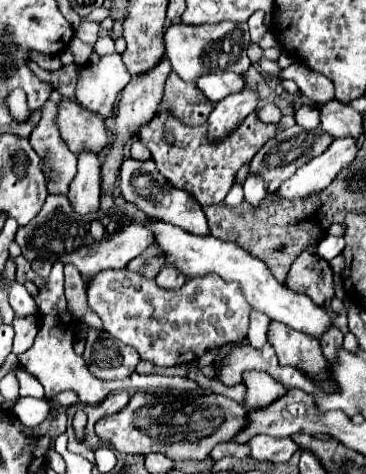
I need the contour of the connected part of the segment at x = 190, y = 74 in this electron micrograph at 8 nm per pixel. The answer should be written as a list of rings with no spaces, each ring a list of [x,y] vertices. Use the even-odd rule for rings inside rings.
[[[173,23],[167,31],[165,31],[165,55],[169,57],[173,71],[185,81],[185,83],[195,83],[201,75],[207,73],[217,73],[217,71],[233,71],[233,73],[245,73],[251,65],[249,57],[247,57],[247,47],[249,47],[249,29],[247,23],[213,23],[213,25],[201,25],[201,27],[193,27],[193,25],[185,25],[185,23]],[[231,35],[237,35],[237,47],[233,45],[229,51],[231,61],[227,63],[227,67],[219,67],[219,55],[223,53],[223,39],[233,39]]]

